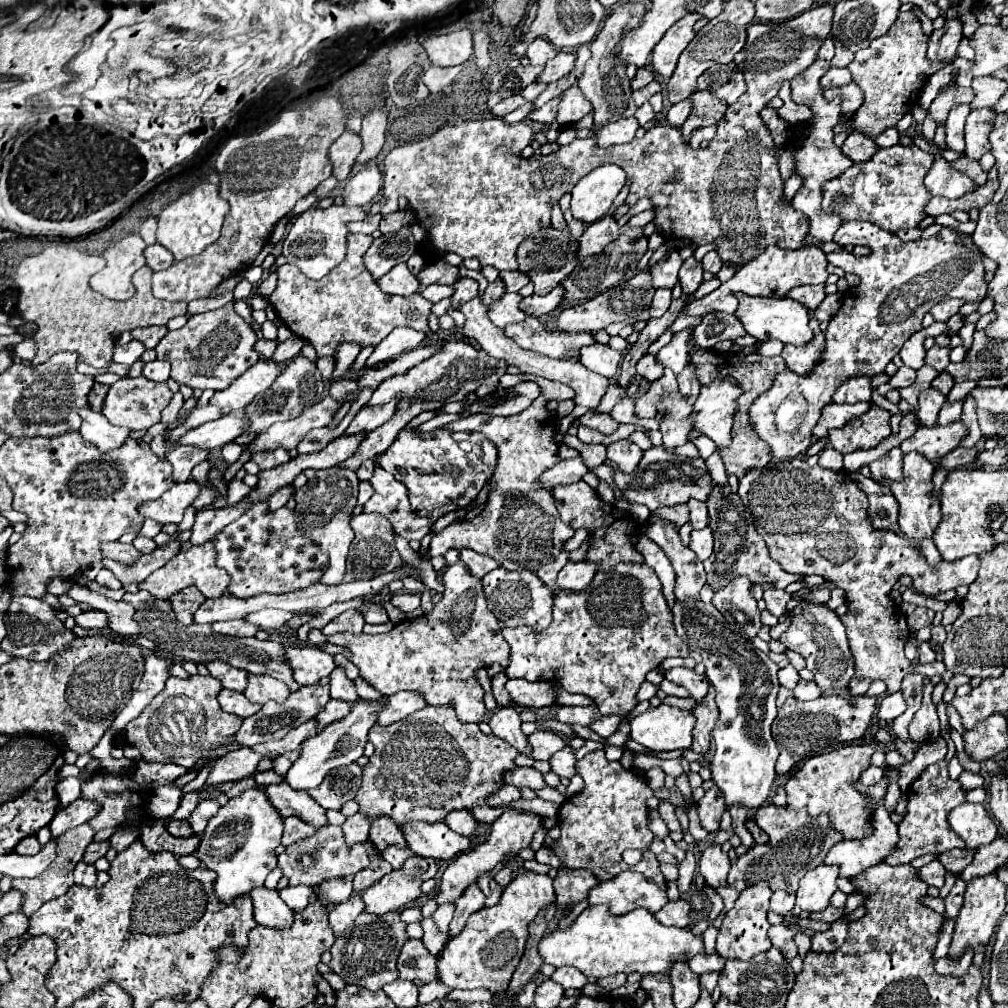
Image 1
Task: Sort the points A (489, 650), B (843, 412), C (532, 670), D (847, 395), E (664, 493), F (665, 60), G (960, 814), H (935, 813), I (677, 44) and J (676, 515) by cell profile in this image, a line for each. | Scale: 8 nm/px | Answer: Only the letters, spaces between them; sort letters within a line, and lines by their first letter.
A
B
C
D
E
F I
G
H
J

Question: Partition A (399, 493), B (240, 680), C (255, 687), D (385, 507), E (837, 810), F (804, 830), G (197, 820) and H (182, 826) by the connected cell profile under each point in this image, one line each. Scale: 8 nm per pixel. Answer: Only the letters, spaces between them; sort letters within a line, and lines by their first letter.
A D
B
C
E
F
G
H

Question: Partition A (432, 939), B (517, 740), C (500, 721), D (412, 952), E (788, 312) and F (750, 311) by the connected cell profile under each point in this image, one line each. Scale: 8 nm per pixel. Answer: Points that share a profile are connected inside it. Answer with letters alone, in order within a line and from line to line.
A
B C
D
E F

